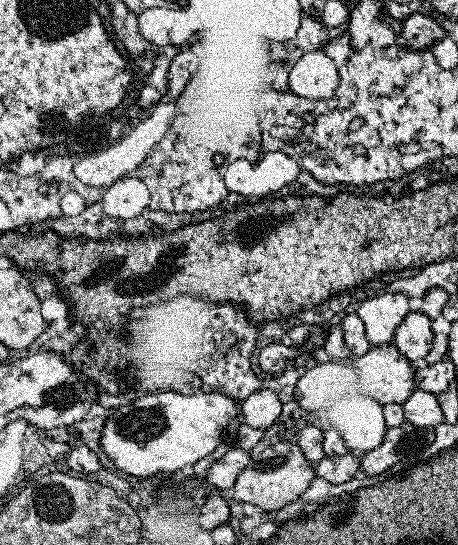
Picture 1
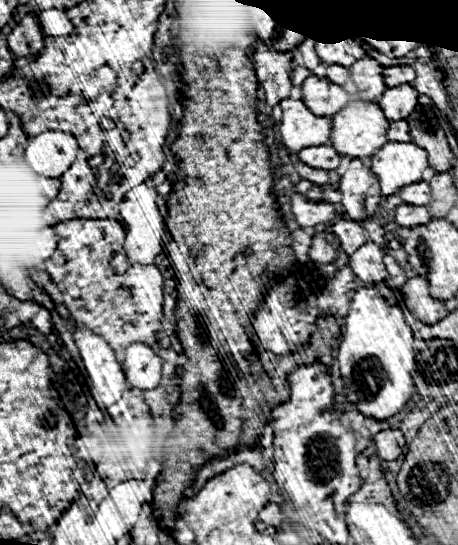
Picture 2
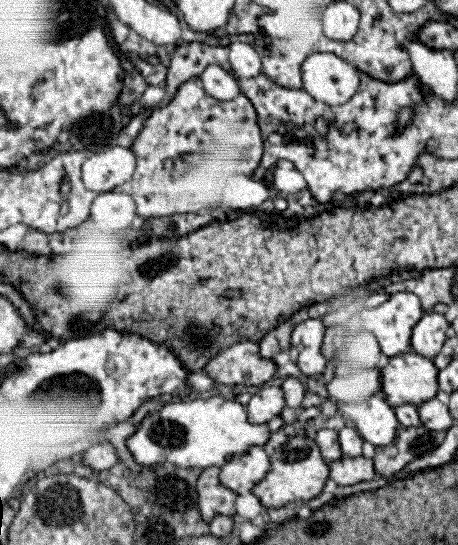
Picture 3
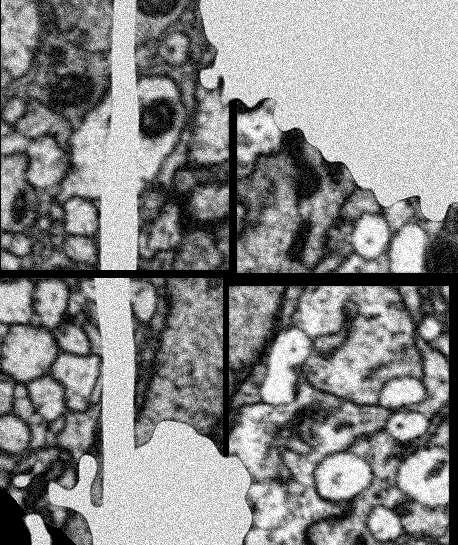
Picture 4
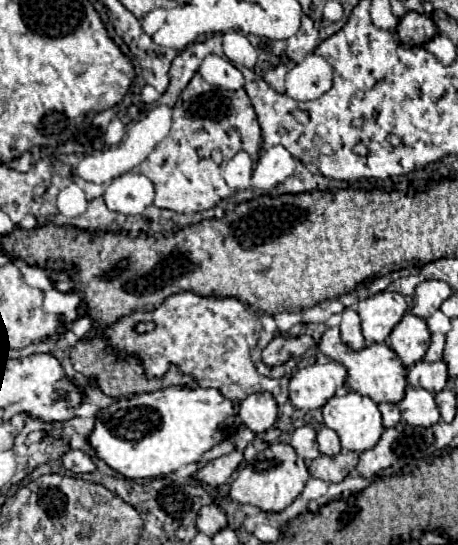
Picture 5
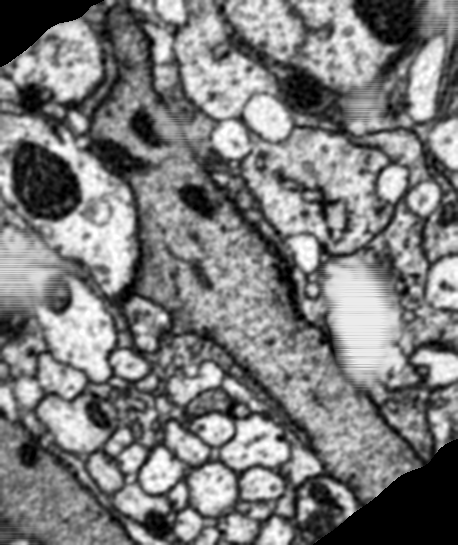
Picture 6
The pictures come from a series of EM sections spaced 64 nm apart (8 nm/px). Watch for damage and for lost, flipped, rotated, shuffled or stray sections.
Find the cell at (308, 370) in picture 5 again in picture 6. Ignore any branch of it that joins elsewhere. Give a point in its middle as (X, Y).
(186, 448)

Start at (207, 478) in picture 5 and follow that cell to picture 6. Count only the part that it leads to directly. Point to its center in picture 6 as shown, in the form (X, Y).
(67, 383)

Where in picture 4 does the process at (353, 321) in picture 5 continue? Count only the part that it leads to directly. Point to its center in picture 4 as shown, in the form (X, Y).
(70, 338)

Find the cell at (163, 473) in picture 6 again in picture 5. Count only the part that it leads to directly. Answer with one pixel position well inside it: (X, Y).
(357, 419)

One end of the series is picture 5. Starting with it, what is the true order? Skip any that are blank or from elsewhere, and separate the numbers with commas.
5, 1, 2, 4, 3, 6

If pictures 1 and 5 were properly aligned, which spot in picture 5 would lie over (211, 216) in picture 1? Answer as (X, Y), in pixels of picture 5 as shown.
(211, 216)

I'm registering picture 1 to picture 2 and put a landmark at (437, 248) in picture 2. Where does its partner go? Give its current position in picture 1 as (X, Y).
(288, 473)

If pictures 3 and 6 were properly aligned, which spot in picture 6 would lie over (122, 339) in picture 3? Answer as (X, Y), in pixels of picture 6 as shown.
(123, 204)

